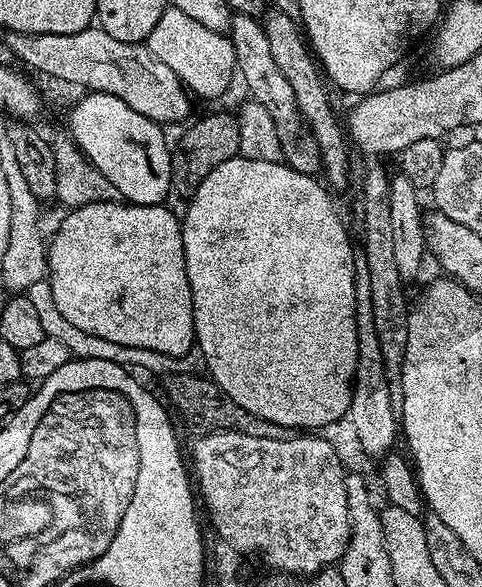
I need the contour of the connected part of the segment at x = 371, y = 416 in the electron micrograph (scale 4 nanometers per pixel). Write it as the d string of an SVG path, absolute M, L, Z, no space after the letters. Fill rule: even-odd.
M362 253L353 257L355 270L355 320L357 321L357 365L351 379L351 410L349 420L355 439L367 455L383 457L392 450L397 439L397 411L391 402L387 370L381 361L381 345L377 342L377 328L373 326L373 296L369 293L369 265Z

